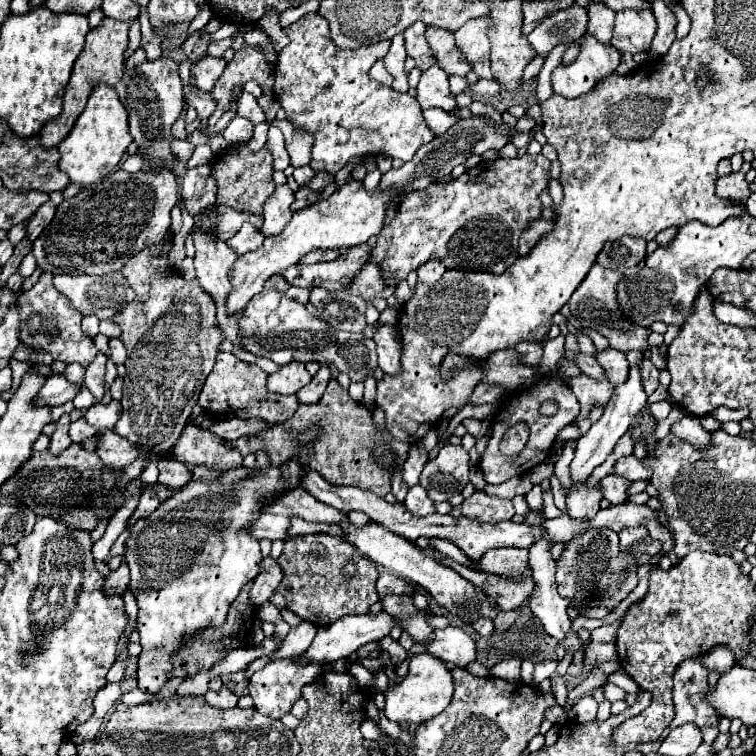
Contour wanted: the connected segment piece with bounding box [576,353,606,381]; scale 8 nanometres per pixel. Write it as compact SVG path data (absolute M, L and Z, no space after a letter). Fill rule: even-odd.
M580 353L580 355L578 355L578 359L576 359L576 363L578 363L578 367L582 369L582 373L584 373L584 375L588 375L588 377L592 377L592 379L596 379L596 381L606 379L606 373L604 373L602 365L600 365L594 357L588 357L588 355Z

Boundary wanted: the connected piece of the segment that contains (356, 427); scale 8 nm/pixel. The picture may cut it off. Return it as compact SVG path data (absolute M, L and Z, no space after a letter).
M334 377L328 381L326 393L318 405L300 405L298 411L294 413L294 417L288 419L288 423L284 423L280 427L266 429L252 437L236 439L236 443L230 443L230 445L236 447L238 451L242 451L242 455L256 453L258 449L264 447L272 463L282 463L284 459L288 459L296 453L296 433L304 431L312 423L322 425L322 435L318 437L318 443L314 443L312 449L302 449L302 453L300 453L302 461L308 463L310 469L318 471L332 485L352 485L352 487L370 491L378 497L384 497L390 491L390 471L384 465L380 465L374 455L376 441L380 441L380 439L384 441L386 449L396 455L398 465L402 465L408 459L410 445L396 441L388 431L380 431L376 427L376 423L372 421L370 409L366 409L366 405L350 399L348 391Z

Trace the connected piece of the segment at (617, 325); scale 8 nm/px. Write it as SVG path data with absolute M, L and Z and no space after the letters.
M594 263L590 273L586 275L586 279L580 283L580 287L572 293L572 297L568 301L570 313L582 327L594 329L600 335L604 335L612 349L618 349L622 353L626 353L630 349L644 351L648 347L648 329L642 329L640 325L626 321L620 315L620 309L618 309L618 303L616 303L616 283L620 281L620 277L622 275L618 271L604 269L598 263Z

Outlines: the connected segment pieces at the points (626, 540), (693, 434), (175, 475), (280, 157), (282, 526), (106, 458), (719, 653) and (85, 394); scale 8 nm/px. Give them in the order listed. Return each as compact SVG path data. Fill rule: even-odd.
M624 527L620 533L620 547L628 547L640 539L646 539L648 537L648 531L644 527Z
M686 415L680 421L676 421L672 425L672 433L682 437L684 441L688 441L690 445L696 445L696 447L702 447L702 449L708 443L712 443L712 435L700 425L700 419L696 419L692 415Z
M172 459L172 461L160 461L158 463L160 467L160 477L158 477L158 483L168 487L168 489L180 489L184 487L190 479L192 479L192 471L190 467L186 467L184 463Z
M278 127L268 129L268 143L266 143L270 155L272 155L274 170L284 171L290 165L290 157L285 147L285 138Z
M264 513L260 515L260 519L254 523L252 527L252 535L256 539L288 539L288 529L290 529L290 519L284 517L276 517L272 513Z
M106 431L98 435L98 447L96 447L98 457L106 465L128 465L132 459L136 459L136 447L128 443L128 439L120 439L114 431Z
M716 647L708 655L702 657L702 665L708 671L716 671L716 673L724 675L728 669L734 667L734 655L726 647Z
M81 387L80 392L78 395L74 398L73 404L74 407L77 409L81 408L90 408L93 401L95 400L95 397L88 391L86 387Z

